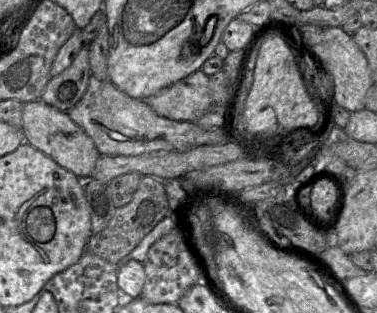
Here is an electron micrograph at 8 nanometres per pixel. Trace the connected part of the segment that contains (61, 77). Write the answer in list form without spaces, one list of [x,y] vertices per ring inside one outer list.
[[[83,45],[71,65],[49,80],[39,100],[67,112],[83,97],[90,76],[89,45]]]

